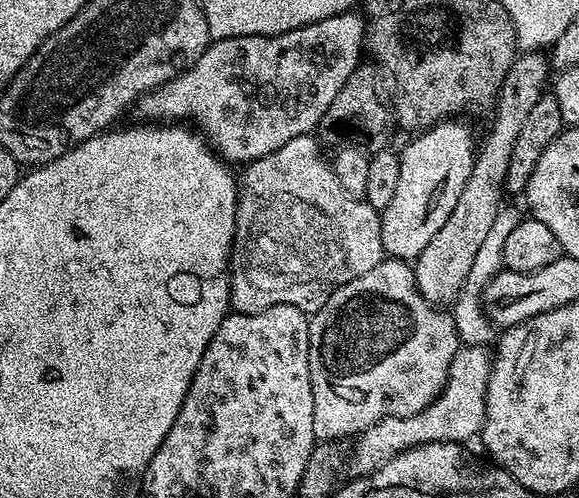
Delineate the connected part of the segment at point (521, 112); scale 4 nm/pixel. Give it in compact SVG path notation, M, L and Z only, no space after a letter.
M540 51L521 52L514 59L510 71L506 71L506 79L502 79L500 93L496 96L494 112L491 114L492 130L485 135L484 141L482 137L482 144L476 149L470 179L466 179L466 187L462 195L458 195L458 203L454 203L450 219L442 223L438 235L434 235L434 239L430 239L430 243L426 243L426 247L422 247L422 251L414 259L416 290L430 304L437 307L451 306L464 290L470 267L474 267L474 255L478 255L478 247L482 247L490 227L494 227L494 219L505 200L506 171L510 168L510 154L514 152L514 143L518 140L534 103L545 96L549 81L550 61Z

